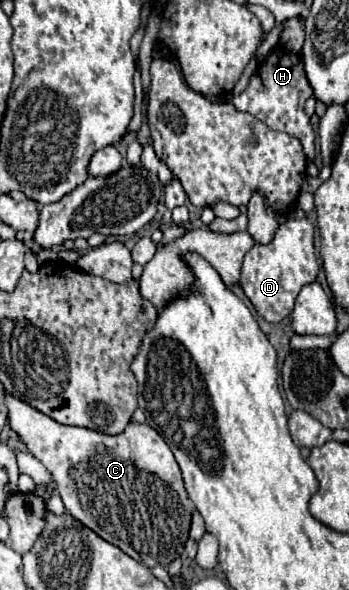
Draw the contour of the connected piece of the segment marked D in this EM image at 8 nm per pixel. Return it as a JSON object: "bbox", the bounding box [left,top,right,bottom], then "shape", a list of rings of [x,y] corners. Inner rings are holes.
{"bbox":[239,220,319,322],"shape":[[[287,220],[279,226],[269,244],[259,244],[245,254],[239,284],[243,282],[243,292],[261,318],[267,322],[281,322],[291,314],[299,290],[315,282],[317,274],[319,264],[313,248],[313,224],[309,220]]]}

